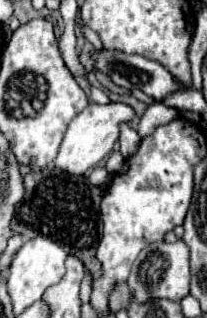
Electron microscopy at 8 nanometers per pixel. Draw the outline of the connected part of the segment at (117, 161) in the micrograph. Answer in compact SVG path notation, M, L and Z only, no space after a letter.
M115 151L106 163L106 169L110 174L118 173L125 165L126 160L119 151Z

